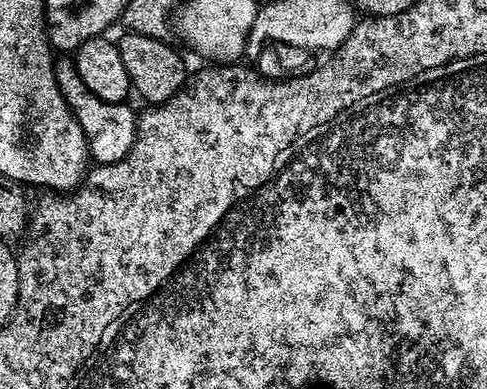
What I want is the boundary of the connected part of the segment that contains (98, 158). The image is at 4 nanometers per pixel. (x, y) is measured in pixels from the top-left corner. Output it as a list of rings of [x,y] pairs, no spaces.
[[[58,57],[54,60],[56,85],[60,85],[60,93],[64,101],[72,109],[80,129],[84,129],[86,143],[90,147],[90,158],[95,164],[115,163],[120,161],[132,149],[134,138],[138,132],[138,115],[130,108],[129,102],[113,103],[104,101],[80,81],[80,73],[76,69],[73,58]]]

